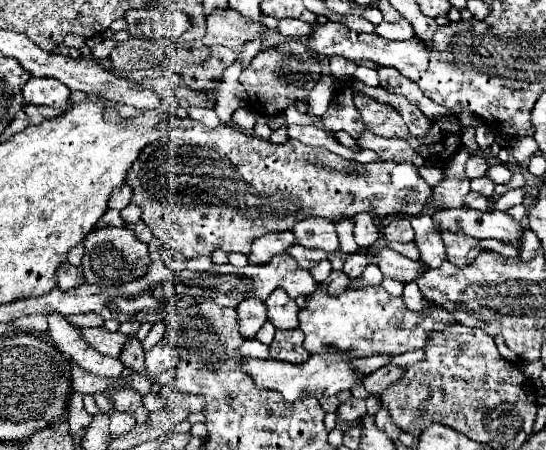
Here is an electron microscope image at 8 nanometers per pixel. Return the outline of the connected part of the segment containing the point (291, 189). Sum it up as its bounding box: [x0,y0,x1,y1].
[126,119,432,257]

